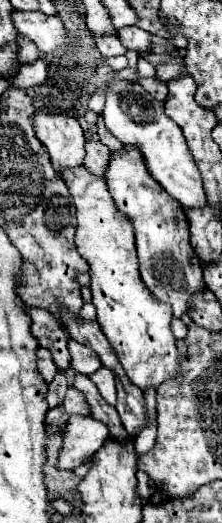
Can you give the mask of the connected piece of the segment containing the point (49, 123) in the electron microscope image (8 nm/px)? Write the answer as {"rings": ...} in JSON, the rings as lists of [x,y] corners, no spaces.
{"rings":[[[34,101],[34,107],[36,137],[48,149],[54,169],[62,175],[64,171],[80,167],[86,155],[86,139],[78,119],[68,115],[50,115],[44,111],[42,101]]]}

